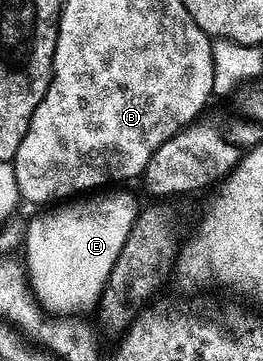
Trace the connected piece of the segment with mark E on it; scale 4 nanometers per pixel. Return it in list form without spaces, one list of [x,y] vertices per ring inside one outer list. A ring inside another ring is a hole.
[[[127,192],[83,201],[70,203],[63,210],[44,211],[47,213],[32,220],[25,240],[30,293],[46,313],[61,318],[92,313],[89,311],[102,303],[112,272],[141,211],[141,203]]]

